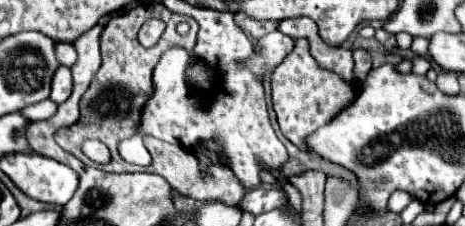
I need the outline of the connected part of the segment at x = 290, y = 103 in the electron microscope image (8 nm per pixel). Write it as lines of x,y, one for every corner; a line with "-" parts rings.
299,38
295,42
295,50
273,70
273,108
277,112
279,128
287,140
291,140
299,150
307,150
309,154
317,156
307,146
307,136
313,134
317,128
333,122
339,112
345,112
353,100
357,98
357,82
347,82
335,72
319,68
315,58
309,52
309,42

